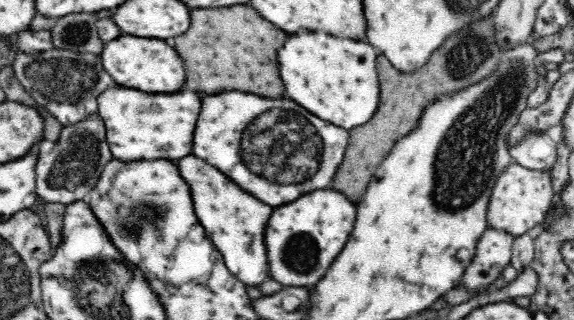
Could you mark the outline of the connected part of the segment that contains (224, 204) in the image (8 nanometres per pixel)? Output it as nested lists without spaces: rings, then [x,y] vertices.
[[[188,155],[178,161],[178,171],[190,185],[192,201],[197,218],[224,258],[230,273],[248,287],[257,287],[270,279],[268,258],[264,241],[264,227],[270,219],[270,207],[260,203],[256,197],[248,195],[236,183],[232,183],[216,167],[204,163],[202,159]]]

